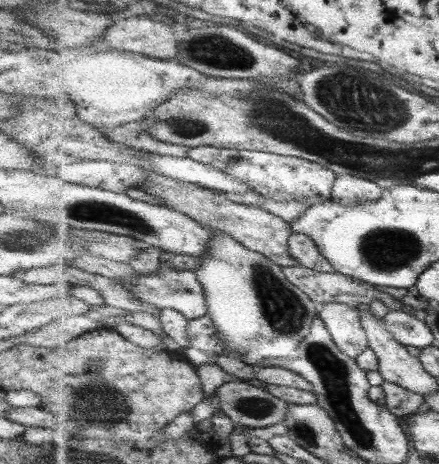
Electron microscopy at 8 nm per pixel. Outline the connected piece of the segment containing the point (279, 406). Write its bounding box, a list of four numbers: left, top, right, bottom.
[215,382,292,428]

